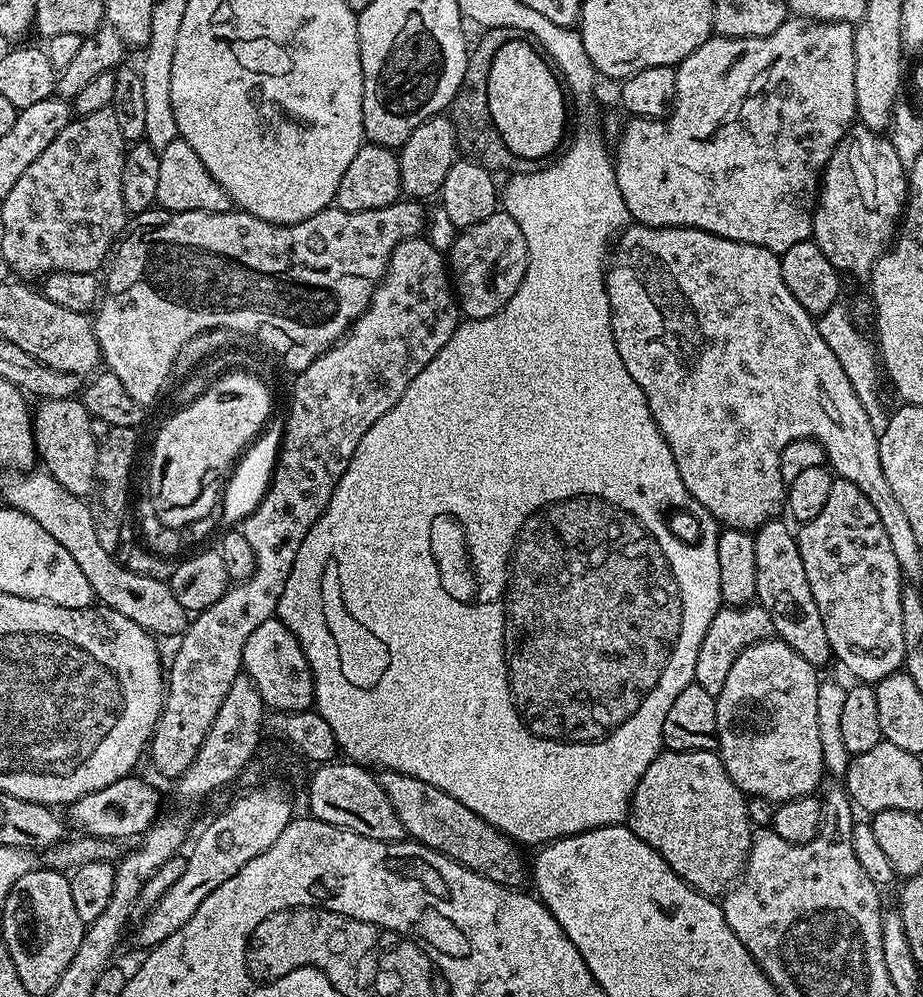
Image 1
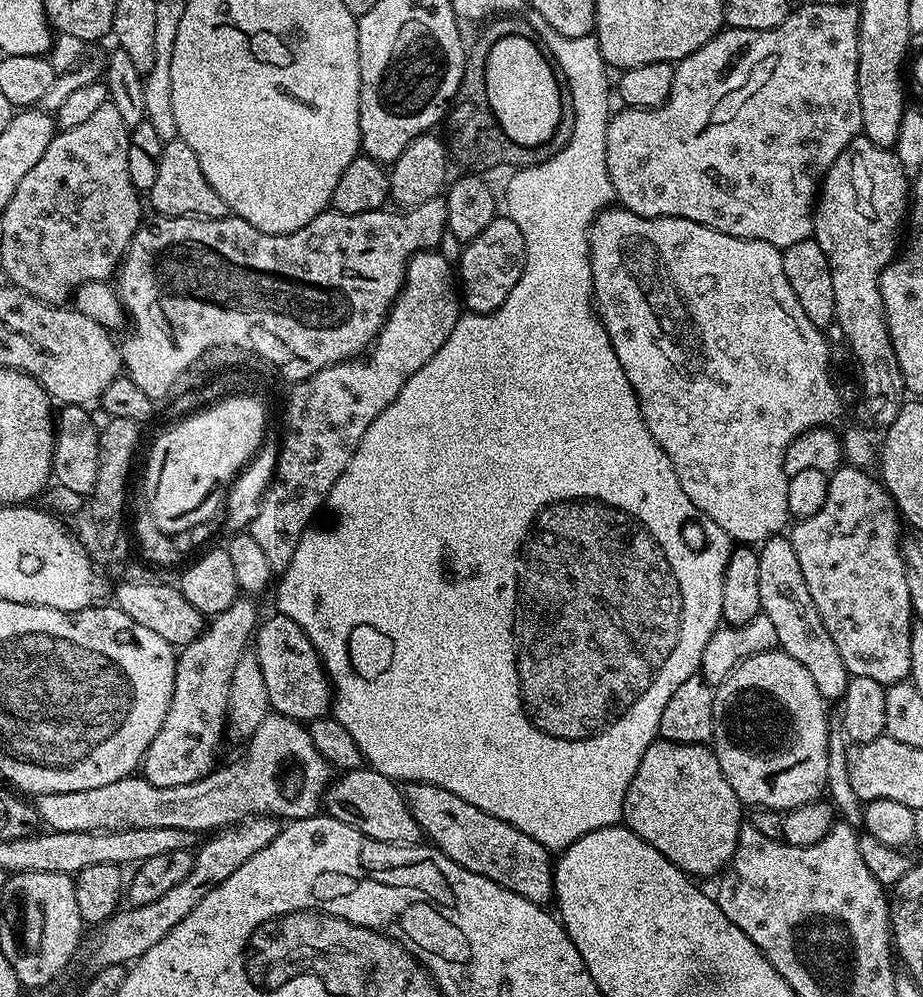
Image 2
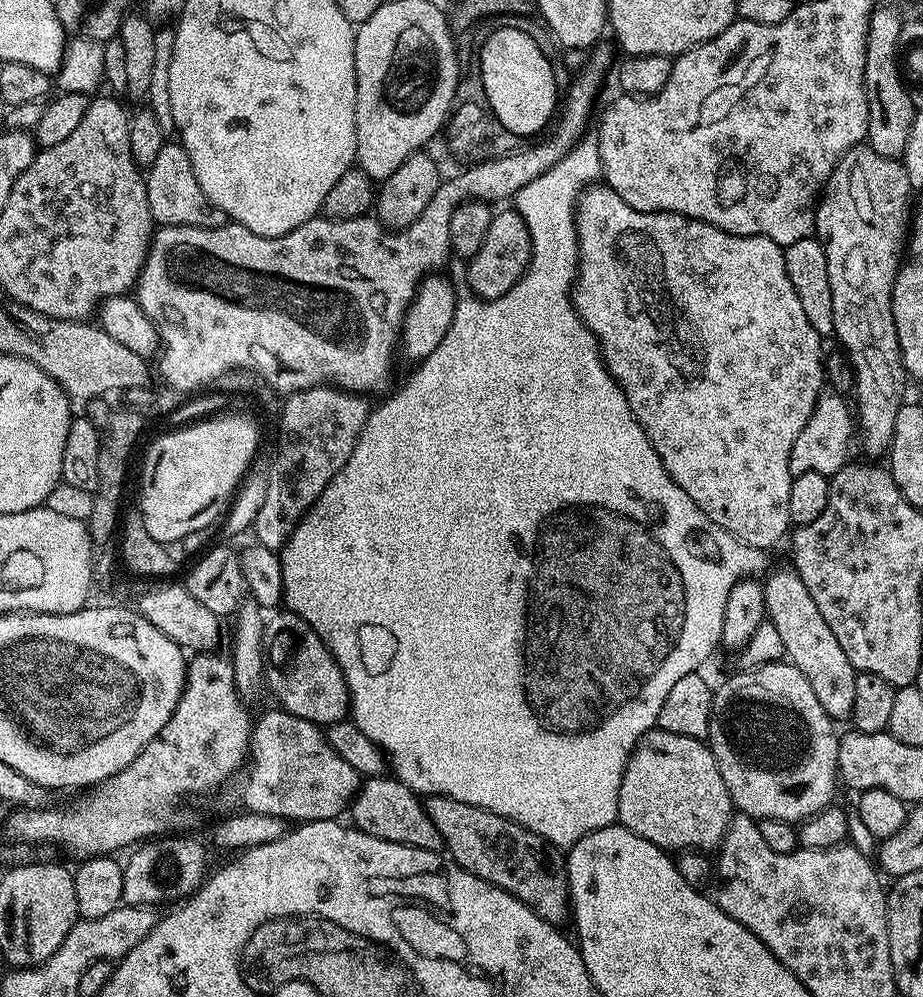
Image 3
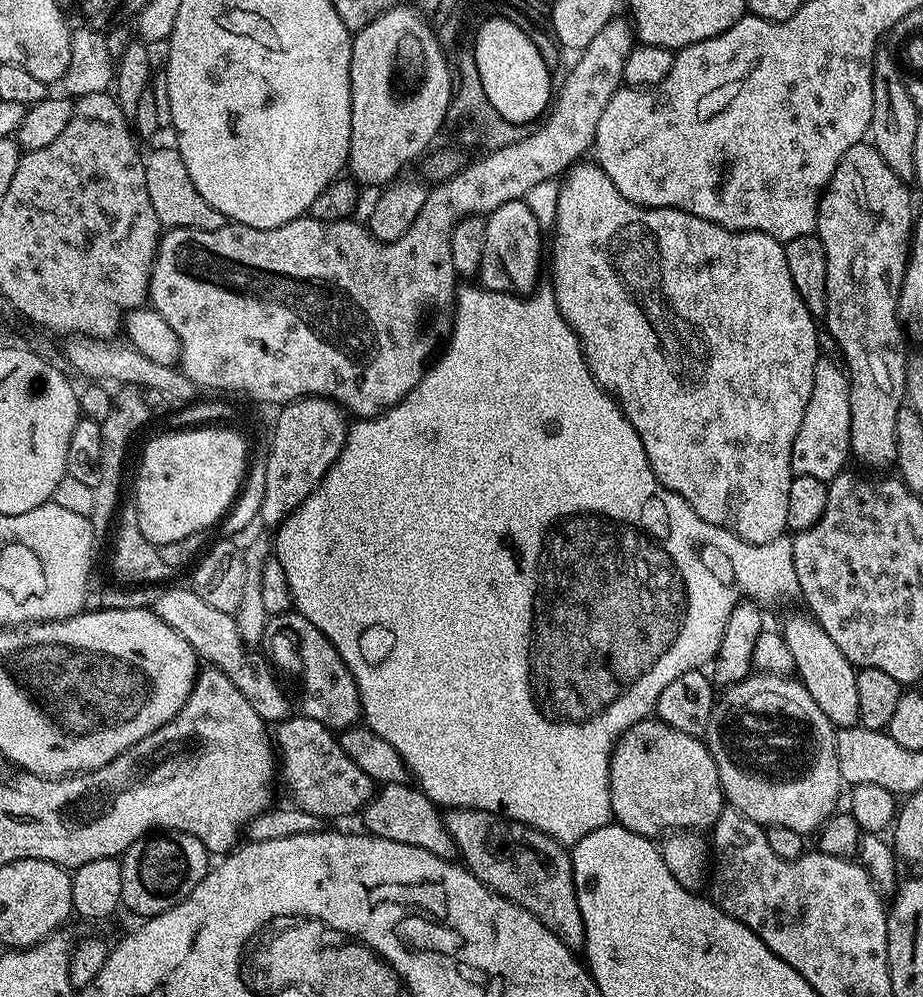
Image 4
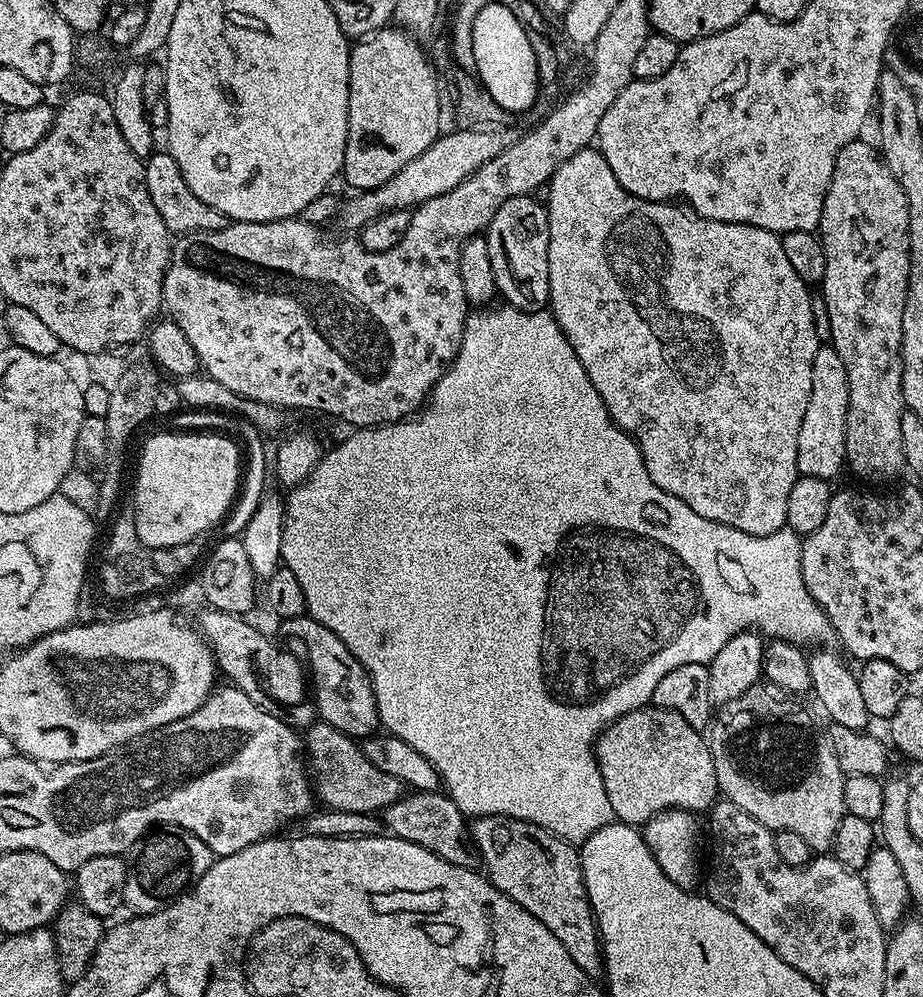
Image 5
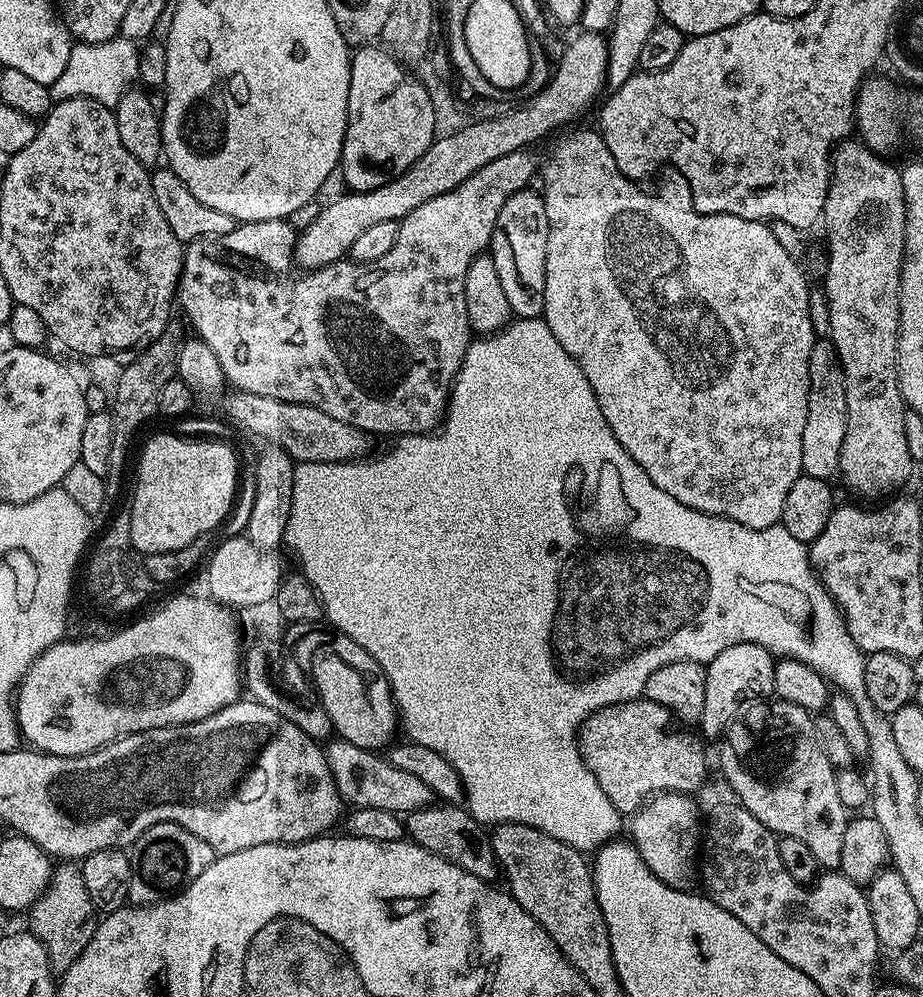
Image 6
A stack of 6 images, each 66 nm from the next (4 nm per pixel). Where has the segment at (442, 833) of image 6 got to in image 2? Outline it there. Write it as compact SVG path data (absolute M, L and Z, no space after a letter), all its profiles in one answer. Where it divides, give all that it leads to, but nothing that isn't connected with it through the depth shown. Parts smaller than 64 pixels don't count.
M354 768L337 775L324 794L322 808L327 815L338 818L338 822L346 822L378 842L409 846L421 843L420 827L410 814L401 785L373 768Z

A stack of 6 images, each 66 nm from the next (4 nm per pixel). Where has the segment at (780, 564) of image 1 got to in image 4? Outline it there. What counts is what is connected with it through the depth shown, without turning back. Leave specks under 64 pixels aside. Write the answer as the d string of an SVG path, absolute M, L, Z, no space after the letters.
M811 615L792 616L782 625L782 631L786 638L786 646L790 646L790 654L796 663L795 675L801 684L810 690L810 698L818 702L818 710L830 718L834 726L856 726L860 724L858 714L858 678L857 667L851 664L838 650L830 634L822 630L822 626Z

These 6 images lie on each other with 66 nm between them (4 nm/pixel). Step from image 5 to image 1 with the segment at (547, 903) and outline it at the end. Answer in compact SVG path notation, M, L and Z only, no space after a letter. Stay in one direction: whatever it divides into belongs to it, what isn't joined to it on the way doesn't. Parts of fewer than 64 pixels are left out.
M384 770L379 773L378 779L405 833L415 843L424 844L451 860L457 860L471 872L490 878L490 882L509 886L523 885L520 883L526 880L526 856L524 860L520 853L523 852L521 845L511 836L499 832L490 822L474 814L474 810L462 806L458 798L450 798L446 790L438 790L438 786L422 782L422 778L410 778L410 774Z

